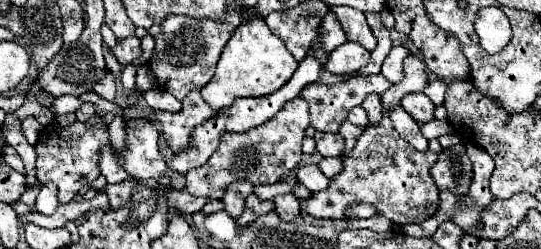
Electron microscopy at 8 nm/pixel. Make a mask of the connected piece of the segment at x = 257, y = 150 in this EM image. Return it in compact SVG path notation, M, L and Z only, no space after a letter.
M297 96L291 102L287 102L287 108L283 106L263 126L255 126L243 134L227 132L221 138L221 144L215 150L215 154L201 168L187 172L185 190L191 196L205 196L211 200L221 200L227 186L239 180L247 180L257 186L257 184L277 184L281 180L293 178L295 176L293 170L297 170L301 154L303 154L301 140L305 136L307 126L309 126L307 102L301 96Z

